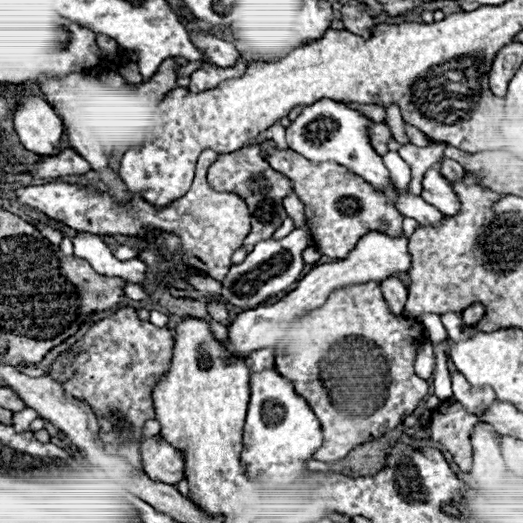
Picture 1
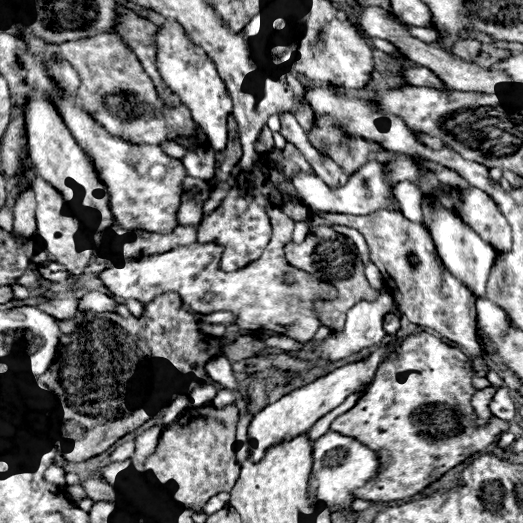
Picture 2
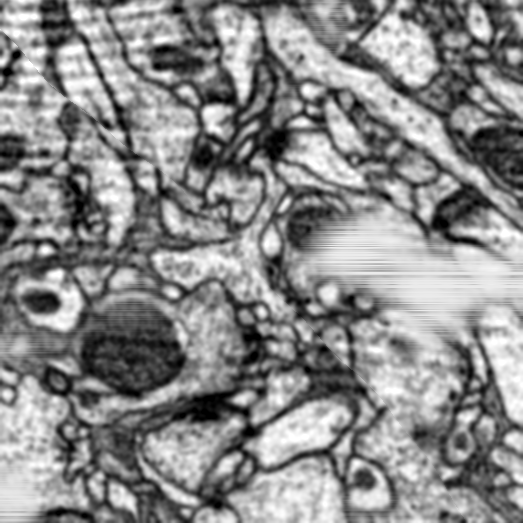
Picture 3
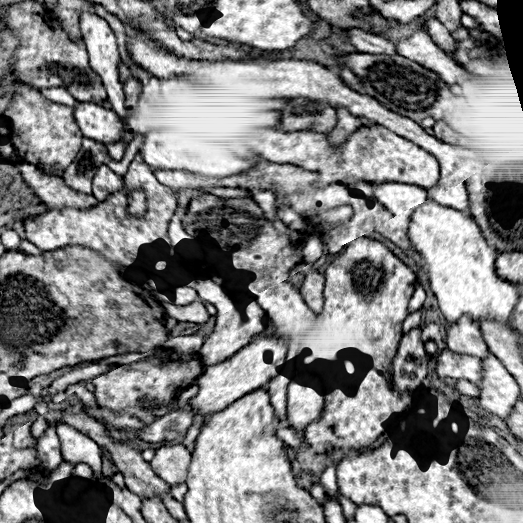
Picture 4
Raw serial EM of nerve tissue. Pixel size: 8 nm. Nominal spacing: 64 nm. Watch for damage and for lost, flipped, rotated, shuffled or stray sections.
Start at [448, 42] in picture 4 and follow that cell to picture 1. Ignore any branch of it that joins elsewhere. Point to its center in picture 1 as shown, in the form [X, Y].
[507, 64]

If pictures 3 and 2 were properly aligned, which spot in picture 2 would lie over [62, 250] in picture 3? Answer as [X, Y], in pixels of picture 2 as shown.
[33, 292]

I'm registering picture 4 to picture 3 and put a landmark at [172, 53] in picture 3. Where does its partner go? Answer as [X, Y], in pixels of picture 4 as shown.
[47, 60]

